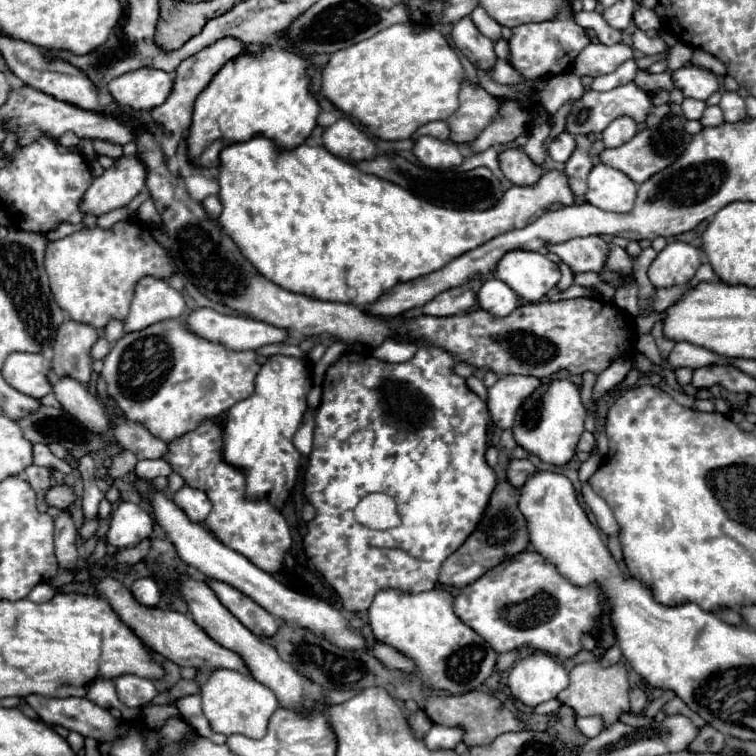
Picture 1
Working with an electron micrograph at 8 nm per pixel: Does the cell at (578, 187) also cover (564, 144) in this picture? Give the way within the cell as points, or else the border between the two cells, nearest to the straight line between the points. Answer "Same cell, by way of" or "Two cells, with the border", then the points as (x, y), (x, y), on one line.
Two cells, with the border (562, 166), (569, 160), (569, 157), (571, 157), (573, 151), (575, 151), (576, 149), (575, 136)

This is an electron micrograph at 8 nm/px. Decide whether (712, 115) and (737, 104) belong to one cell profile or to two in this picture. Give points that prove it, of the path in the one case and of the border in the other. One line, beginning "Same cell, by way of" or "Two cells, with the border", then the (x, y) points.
Two cells, with the border (718, 105), (721, 108), (721, 111), (723, 112), (724, 122)

